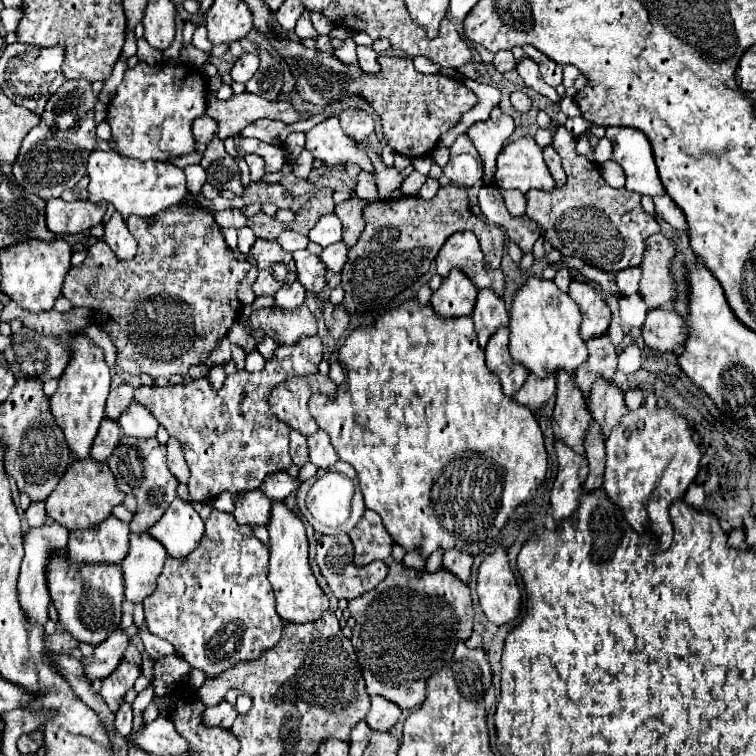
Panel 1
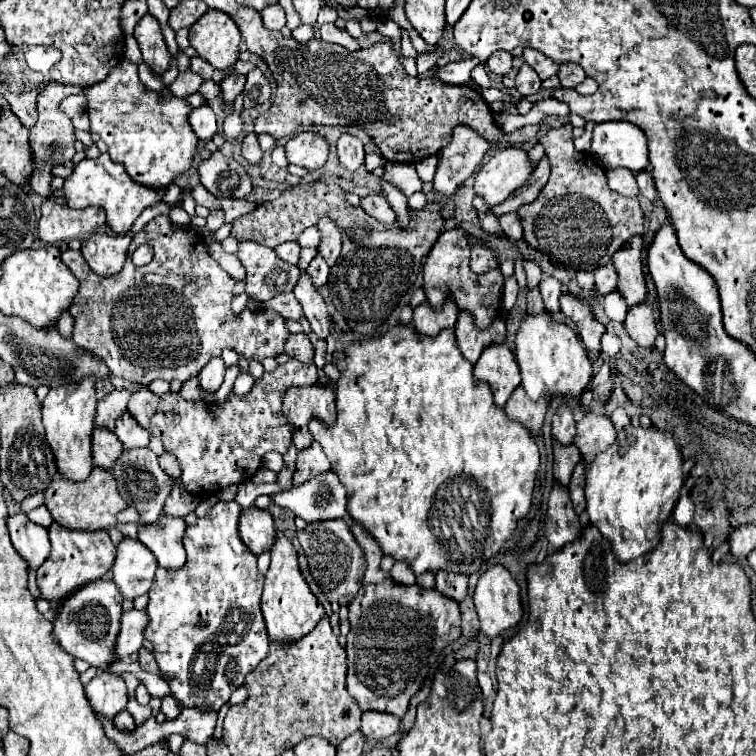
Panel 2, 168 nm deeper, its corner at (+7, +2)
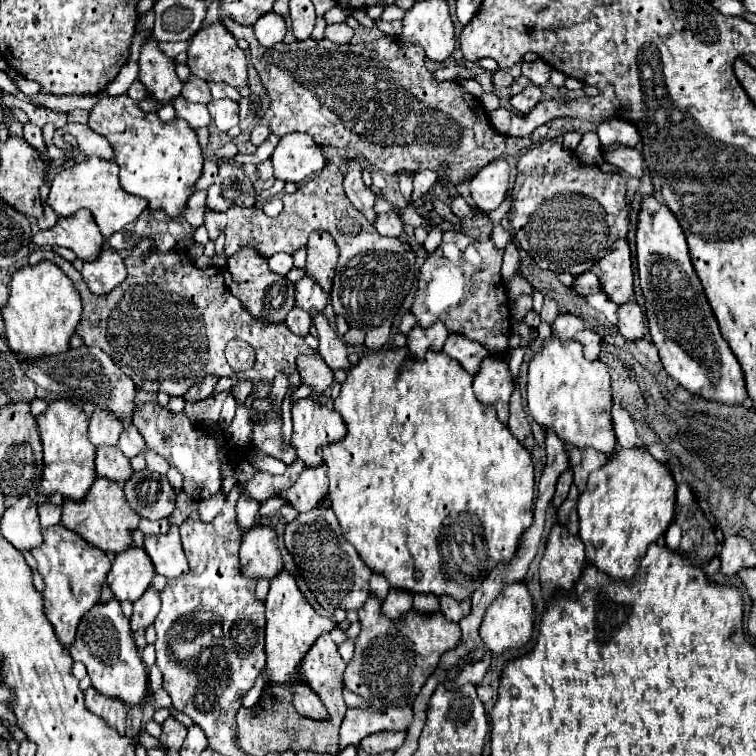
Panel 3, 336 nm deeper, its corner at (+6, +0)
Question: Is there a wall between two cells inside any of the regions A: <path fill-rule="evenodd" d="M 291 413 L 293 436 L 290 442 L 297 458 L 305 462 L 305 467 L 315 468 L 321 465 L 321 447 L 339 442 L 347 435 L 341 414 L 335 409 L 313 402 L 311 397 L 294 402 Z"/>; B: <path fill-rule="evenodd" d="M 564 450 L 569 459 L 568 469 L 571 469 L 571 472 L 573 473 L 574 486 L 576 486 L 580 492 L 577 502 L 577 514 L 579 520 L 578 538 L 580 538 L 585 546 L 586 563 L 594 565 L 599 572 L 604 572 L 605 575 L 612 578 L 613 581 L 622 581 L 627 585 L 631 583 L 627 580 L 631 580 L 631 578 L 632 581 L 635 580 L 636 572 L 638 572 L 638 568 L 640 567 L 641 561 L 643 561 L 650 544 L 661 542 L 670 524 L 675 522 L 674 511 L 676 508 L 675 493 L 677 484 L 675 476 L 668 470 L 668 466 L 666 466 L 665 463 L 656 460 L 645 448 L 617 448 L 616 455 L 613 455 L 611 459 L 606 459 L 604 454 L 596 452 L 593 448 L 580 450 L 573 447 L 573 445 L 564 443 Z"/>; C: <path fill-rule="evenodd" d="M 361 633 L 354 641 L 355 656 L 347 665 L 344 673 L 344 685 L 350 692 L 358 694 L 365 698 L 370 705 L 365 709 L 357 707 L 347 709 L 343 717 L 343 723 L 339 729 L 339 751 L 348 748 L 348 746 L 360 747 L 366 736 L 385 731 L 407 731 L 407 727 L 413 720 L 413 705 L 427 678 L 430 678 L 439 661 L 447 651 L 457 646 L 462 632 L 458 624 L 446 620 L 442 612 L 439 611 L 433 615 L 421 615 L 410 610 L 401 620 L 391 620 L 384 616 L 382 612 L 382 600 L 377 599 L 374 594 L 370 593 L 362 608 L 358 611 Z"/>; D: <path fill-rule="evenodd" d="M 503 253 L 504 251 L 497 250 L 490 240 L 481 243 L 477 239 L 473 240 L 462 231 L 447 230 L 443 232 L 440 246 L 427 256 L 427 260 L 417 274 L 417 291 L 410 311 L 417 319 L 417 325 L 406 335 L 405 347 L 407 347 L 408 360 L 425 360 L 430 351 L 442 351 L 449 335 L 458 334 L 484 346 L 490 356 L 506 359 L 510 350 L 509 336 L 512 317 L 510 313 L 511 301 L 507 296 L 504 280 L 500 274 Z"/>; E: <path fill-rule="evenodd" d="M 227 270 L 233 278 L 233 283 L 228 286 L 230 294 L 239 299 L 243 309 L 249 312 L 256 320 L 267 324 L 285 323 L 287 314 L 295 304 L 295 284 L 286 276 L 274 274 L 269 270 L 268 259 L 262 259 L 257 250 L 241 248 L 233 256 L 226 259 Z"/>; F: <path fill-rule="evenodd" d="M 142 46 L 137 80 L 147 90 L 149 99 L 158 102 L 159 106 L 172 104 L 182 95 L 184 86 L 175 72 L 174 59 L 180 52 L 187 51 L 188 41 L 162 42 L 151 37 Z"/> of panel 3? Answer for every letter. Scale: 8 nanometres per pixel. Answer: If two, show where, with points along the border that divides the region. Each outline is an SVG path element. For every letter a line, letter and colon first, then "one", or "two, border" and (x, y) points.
A: one
B: two, border (607, 459), (600, 467), (588, 474), (582, 493)
C: one
D: two, border (417, 325), (427, 327), (439, 320), (450, 334)
E: one
F: two, border (157, 41), (156, 45), (173, 59)

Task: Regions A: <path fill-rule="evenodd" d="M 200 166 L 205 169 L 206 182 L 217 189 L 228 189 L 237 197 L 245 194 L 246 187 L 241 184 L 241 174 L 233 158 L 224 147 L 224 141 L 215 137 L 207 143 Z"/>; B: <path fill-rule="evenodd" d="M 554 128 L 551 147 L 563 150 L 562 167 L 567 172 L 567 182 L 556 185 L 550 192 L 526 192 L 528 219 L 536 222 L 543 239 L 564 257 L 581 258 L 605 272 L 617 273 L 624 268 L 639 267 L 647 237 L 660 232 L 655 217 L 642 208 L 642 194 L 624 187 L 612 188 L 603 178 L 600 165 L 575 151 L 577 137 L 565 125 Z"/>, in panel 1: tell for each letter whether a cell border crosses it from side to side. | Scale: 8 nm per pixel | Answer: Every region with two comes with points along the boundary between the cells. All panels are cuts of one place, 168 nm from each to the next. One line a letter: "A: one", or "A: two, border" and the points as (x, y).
A: one
B: one

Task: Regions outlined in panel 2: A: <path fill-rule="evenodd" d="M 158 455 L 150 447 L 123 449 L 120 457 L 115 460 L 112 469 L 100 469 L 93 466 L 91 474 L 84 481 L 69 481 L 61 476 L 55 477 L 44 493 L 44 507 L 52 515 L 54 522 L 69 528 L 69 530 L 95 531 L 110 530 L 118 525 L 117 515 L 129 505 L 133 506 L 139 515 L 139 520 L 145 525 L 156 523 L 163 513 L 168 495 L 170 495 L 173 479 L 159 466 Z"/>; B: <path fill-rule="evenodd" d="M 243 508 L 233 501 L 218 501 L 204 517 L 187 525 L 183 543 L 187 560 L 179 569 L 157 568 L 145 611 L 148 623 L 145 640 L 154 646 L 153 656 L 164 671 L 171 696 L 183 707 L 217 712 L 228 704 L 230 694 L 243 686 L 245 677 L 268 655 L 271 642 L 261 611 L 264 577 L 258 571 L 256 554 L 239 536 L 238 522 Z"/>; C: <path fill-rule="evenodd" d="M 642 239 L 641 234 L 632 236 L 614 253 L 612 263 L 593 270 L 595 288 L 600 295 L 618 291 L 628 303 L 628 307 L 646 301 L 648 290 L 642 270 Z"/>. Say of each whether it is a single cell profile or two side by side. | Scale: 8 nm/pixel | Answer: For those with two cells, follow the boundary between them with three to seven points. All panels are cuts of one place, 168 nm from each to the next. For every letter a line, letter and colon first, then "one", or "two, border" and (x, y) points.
A: two, border (110, 470), (115, 479), (119, 495), (128, 505)
B: one
C: two, border (612, 263), (616, 271), (617, 290)

